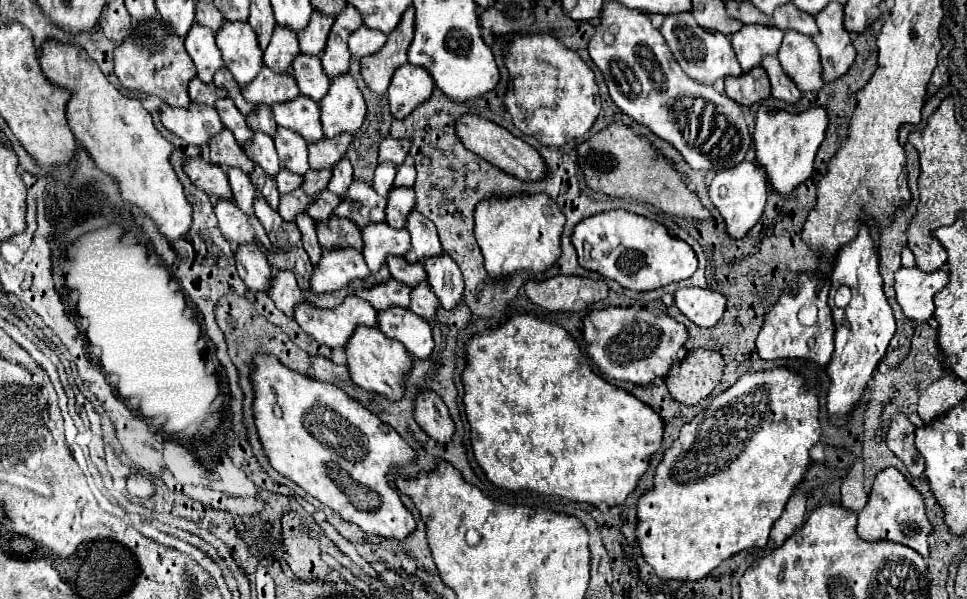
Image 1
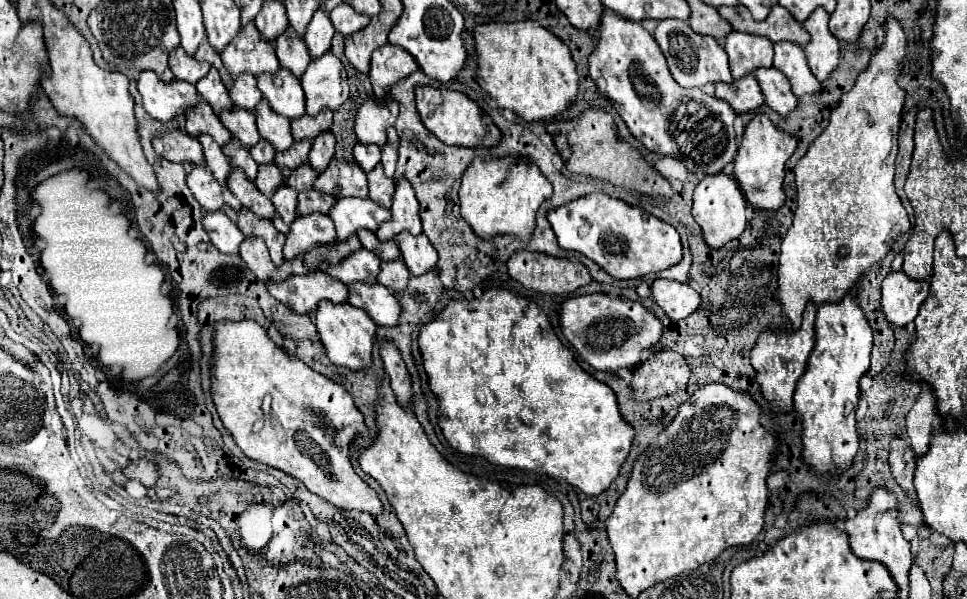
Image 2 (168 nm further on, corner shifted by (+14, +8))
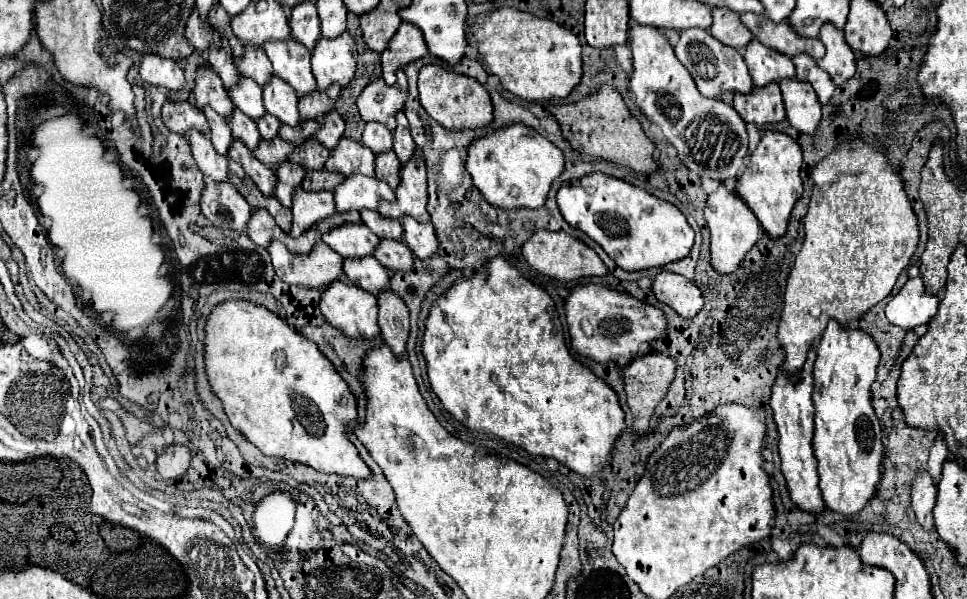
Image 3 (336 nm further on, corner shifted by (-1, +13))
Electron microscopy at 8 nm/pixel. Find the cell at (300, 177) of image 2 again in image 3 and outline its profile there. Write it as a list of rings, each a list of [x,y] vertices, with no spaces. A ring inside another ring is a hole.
[[[312,138],[312,142],[304,142],[304,146],[294,148],[294,152],[288,156],[290,162],[296,162],[304,168],[310,170],[320,170],[324,168],[324,162],[328,160],[330,150],[326,146],[320,146],[320,142],[316,142],[316,138]]]

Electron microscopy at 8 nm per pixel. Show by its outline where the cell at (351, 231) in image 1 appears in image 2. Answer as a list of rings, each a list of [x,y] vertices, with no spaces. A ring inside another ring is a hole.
[[[315,189],[301,191],[297,211],[299,211],[299,215],[311,215],[311,213],[329,215],[329,211],[333,209],[333,203],[335,203],[335,199],[331,195],[323,195],[323,193],[315,191]]]

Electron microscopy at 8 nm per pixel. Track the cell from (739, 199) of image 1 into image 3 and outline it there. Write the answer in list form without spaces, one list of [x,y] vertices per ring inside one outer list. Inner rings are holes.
[[[720,184],[718,190],[708,196],[708,202],[704,208],[704,218],[710,228],[710,258],[712,258],[710,264],[712,264],[712,268],[716,268],[716,272],[720,272],[720,274],[736,272],[740,268],[740,264],[744,262],[746,254],[750,252],[750,248],[760,238],[758,218],[734,192],[728,192],[724,184]]]

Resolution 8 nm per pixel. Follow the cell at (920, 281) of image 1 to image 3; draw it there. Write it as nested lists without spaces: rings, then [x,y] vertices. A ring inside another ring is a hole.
[[[912,278],[886,306],[886,318],[894,326],[914,330],[916,326],[928,324],[938,312],[938,298],[928,296],[922,278]]]

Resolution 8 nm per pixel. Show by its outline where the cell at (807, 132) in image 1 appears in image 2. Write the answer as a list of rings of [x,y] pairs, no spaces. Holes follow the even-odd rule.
[[[757,113],[745,127],[741,137],[741,145],[735,157],[735,179],[741,185],[745,199],[757,209],[779,209],[785,201],[783,179],[785,179],[785,163],[795,153],[797,139],[793,135],[785,135],[785,131],[777,129],[765,113]]]

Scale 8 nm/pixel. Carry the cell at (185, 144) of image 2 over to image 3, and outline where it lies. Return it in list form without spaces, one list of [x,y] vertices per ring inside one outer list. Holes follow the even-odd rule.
[[[188,100],[186,102],[170,102],[162,106],[162,120],[164,124],[178,134],[186,134],[190,128],[196,128],[200,132],[208,132],[208,122],[196,106],[192,106]]]

